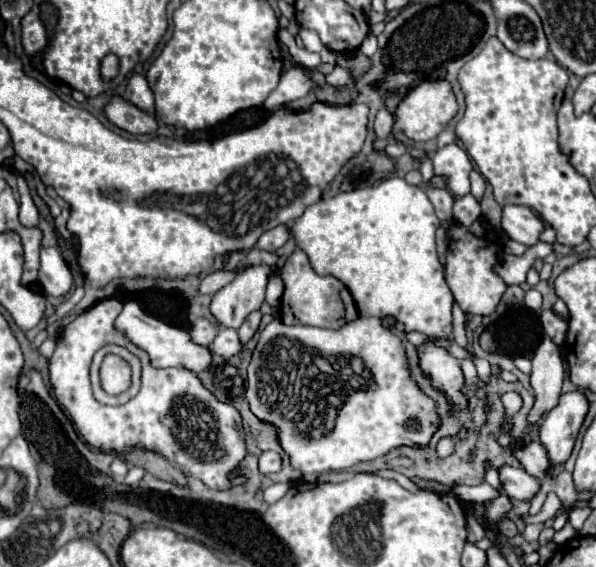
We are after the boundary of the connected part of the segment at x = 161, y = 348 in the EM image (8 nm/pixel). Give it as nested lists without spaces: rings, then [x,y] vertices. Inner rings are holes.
[[[136,301],[124,303],[124,309],[120,311],[114,327],[118,331],[122,331],[136,347],[140,347],[148,353],[152,367],[160,367],[160,369],[184,367],[184,369],[190,369],[190,371],[204,371],[204,369],[210,369],[210,365],[212,365],[212,355],[210,355],[208,347],[192,343],[190,335],[184,329],[172,327],[172,325],[144,313],[142,307]]]

